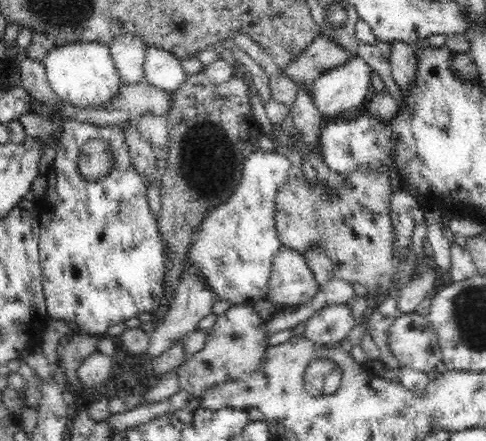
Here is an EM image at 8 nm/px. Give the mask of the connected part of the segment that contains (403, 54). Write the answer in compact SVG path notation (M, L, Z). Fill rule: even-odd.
M391 41L390 65L395 82L407 90L416 77L417 57L414 47L403 41Z

